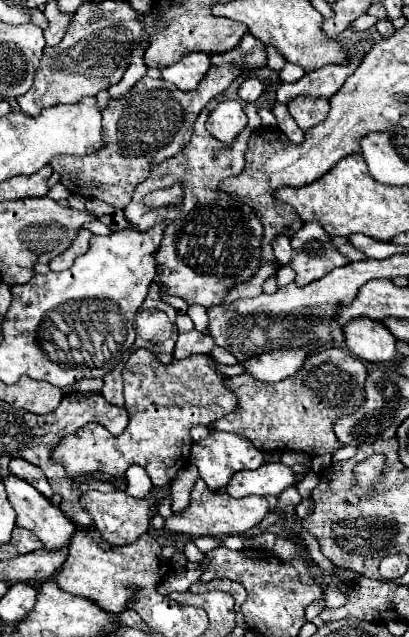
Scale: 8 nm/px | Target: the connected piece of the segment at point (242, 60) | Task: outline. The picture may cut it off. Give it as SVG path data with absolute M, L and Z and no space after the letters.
M246 33L244 39L232 51L212 55L210 61L212 61L212 65L238 63L238 65L248 65L248 67L258 69L258 67L266 65L266 51L264 51L264 45L254 35Z

